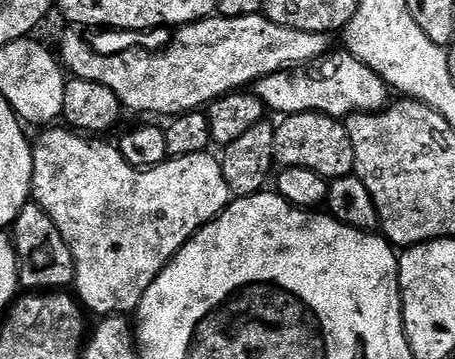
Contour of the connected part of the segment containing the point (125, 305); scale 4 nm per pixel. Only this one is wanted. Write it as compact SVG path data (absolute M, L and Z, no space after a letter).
M62 125L51 126L39 135L42 136L32 143L32 199L52 217L56 229L60 229L74 258L73 286L78 287L77 298L87 312L95 311L98 317L126 317L137 312L144 293L148 293L148 285L156 281L170 258L232 201L222 164L215 156L213 159L213 154L167 158L155 167L139 169L124 161L117 146L109 147L101 143L101 138L83 137Z

